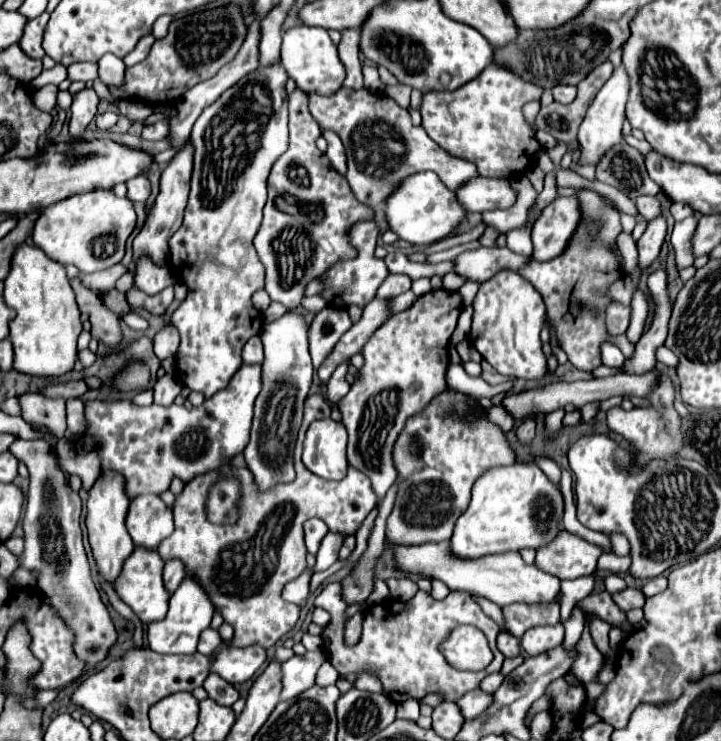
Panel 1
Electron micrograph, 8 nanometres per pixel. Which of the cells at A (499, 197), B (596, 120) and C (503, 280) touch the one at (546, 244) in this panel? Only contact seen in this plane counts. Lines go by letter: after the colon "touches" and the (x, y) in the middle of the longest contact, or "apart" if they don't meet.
A: apart
B: apart
C: apart

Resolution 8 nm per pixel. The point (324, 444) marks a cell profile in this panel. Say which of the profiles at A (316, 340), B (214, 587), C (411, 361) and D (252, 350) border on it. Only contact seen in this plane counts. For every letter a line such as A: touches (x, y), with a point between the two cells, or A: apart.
A: apart
B: touches (305, 464)
C: touches (346, 441)
D: apart

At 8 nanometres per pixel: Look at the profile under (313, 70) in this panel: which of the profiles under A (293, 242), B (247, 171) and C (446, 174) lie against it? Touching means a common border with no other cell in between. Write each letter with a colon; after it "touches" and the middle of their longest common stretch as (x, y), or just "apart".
A: touches (303, 91)
B: touches (284, 68)
C: touches (325, 95)

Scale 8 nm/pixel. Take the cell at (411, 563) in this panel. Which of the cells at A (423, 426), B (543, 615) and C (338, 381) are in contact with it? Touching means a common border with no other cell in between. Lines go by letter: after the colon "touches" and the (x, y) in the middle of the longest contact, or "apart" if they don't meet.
A: touches (418, 544)
B: touches (529, 604)
C: apart

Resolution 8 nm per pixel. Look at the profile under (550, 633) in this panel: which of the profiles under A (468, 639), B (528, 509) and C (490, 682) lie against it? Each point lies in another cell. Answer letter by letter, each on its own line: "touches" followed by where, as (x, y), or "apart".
A: apart
B: apart
C: apart

